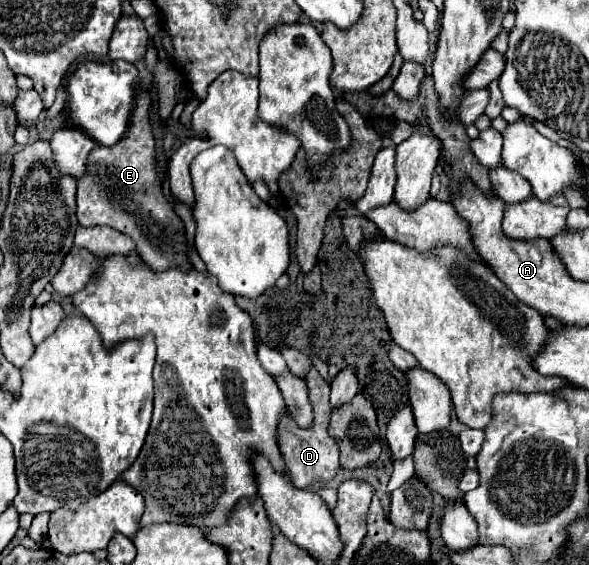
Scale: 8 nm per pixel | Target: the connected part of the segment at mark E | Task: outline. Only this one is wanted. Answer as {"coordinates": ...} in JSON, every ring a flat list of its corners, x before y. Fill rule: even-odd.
{"coordinates":[[139,93,129,131,113,147,95,145,91,151,87,173,77,181,77,221,83,227,109,225,123,231,135,241,143,263,153,271,177,267,187,271,193,269,193,265,185,247,185,225,161,193,161,183,155,171,155,141,147,115,149,105,149,95]]}

